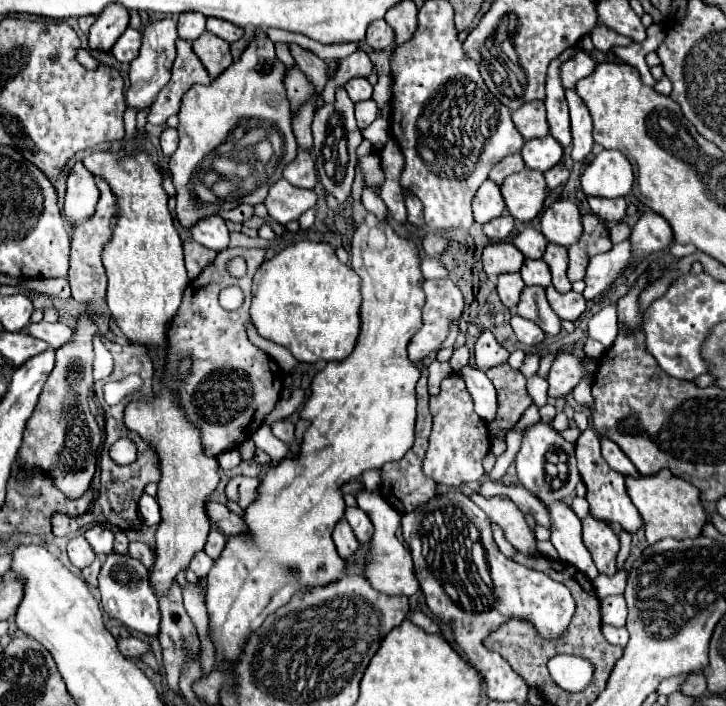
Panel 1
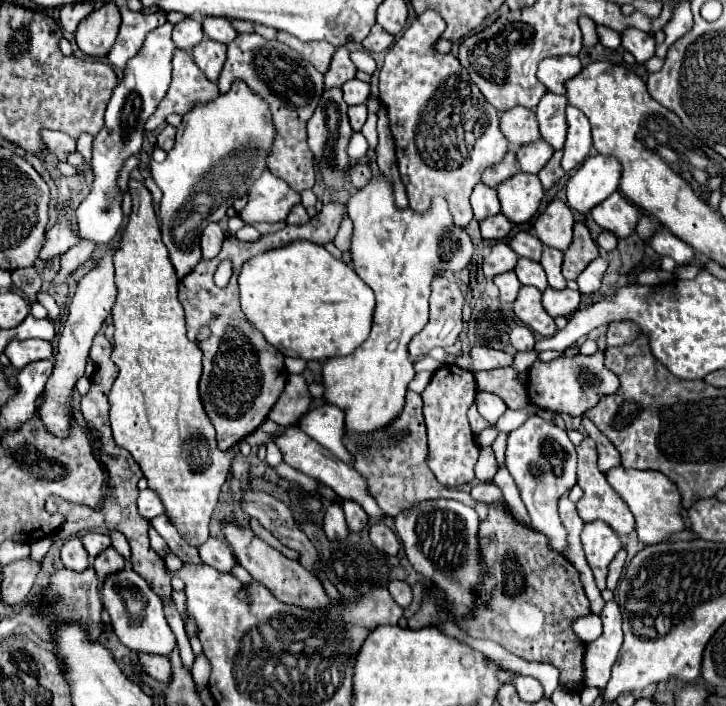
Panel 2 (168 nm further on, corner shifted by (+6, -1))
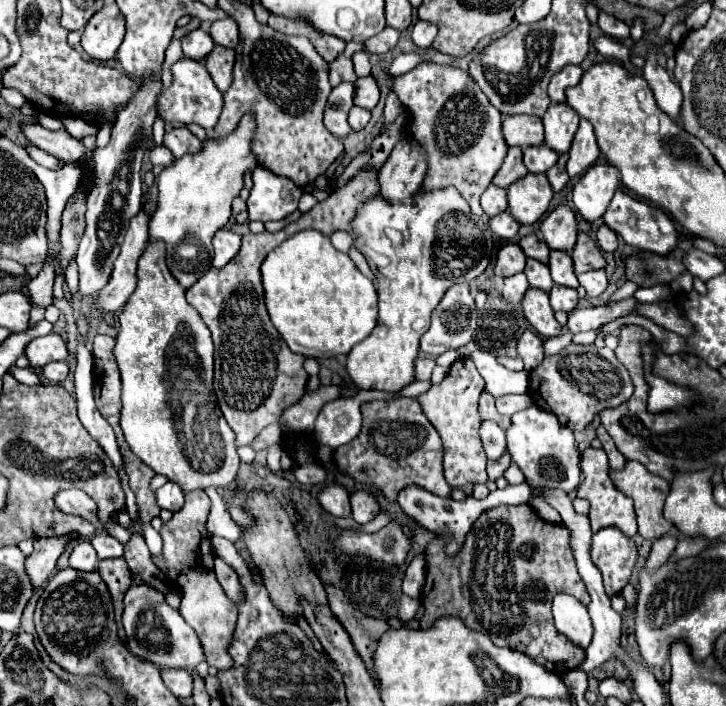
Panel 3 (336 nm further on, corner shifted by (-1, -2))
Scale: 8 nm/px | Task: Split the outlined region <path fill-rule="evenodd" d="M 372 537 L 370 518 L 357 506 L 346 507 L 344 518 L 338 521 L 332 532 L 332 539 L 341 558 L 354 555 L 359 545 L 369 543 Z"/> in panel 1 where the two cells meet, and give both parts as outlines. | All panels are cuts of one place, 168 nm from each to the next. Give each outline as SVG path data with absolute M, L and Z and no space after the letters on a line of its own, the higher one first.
M347 506L344 518L350 524L350 528L354 531L354 535L356 535L356 539L358 539L360 544L369 543L372 540L373 526L370 518L366 516L362 509L359 509L357 506Z
M346 518L338 521L338 524L335 525L332 532L332 539L334 540L337 553L341 558L354 555L359 545L361 545Z

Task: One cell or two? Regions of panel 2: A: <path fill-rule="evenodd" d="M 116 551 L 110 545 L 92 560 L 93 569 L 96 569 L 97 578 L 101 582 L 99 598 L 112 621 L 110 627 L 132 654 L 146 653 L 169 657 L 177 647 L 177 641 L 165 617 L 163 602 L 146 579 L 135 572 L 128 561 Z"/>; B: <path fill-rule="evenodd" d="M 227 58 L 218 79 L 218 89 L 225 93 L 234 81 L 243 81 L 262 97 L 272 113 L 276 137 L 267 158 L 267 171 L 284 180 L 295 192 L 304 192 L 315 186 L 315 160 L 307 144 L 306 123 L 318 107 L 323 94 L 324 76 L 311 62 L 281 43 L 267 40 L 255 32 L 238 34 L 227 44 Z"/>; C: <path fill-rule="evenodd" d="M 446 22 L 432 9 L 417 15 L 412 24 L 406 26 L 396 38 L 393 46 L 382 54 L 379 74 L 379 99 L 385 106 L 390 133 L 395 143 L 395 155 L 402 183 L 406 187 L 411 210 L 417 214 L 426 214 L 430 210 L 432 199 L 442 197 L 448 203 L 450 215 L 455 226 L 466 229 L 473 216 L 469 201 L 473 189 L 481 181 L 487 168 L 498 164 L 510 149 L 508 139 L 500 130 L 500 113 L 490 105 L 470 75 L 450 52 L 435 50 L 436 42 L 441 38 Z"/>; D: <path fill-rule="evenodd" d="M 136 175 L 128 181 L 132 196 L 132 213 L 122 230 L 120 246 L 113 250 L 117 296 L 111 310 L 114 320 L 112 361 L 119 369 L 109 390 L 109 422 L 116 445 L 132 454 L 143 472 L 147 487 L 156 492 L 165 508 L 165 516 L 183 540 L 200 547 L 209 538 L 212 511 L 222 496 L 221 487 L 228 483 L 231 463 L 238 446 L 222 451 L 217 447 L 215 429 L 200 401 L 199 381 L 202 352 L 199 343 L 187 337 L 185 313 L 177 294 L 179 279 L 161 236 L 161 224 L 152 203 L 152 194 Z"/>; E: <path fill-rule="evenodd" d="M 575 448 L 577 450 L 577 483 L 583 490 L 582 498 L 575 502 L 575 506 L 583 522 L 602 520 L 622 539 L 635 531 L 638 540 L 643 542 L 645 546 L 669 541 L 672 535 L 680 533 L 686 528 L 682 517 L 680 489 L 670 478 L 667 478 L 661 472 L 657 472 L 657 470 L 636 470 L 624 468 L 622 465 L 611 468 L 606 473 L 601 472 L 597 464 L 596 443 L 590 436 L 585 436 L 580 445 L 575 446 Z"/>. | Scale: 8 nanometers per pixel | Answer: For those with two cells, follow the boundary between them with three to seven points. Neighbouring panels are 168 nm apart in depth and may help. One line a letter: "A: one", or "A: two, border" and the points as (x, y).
A: two, border (128, 564), (111, 573), (102, 583)
B: one
C: one
D: one
E: two, border (605, 473), (609, 485), (627, 505), (627, 508), (633, 515), (635, 530)

